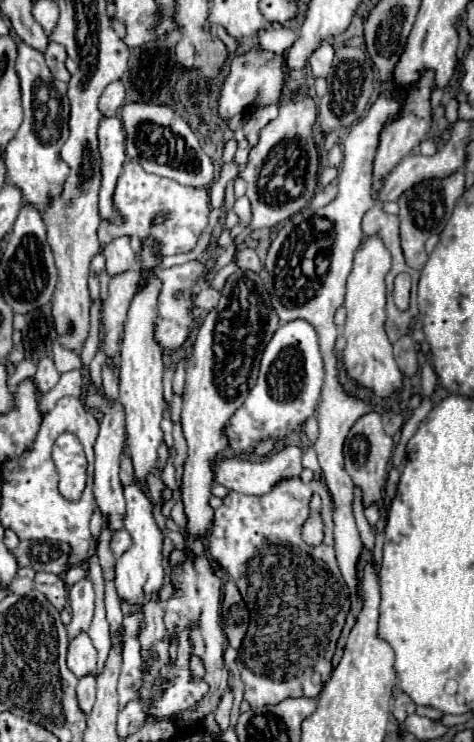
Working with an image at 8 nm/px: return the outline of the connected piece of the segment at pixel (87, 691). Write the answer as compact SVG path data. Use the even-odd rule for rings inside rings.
M86 675L84 679L80 679L76 693L78 693L78 703L80 703L82 711L90 713L94 699L96 699L96 675Z

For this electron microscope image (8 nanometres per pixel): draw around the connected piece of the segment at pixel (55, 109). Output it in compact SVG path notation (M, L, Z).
M26 43L18 45L16 71L22 85L22 109L24 121L16 137L8 143L4 151L8 181L22 191L22 203L32 205L36 211L44 213L52 199L60 195L66 179L68 165L60 159L60 147L68 139L68 115L70 105L66 97L66 83L58 81L44 63L44 55Z

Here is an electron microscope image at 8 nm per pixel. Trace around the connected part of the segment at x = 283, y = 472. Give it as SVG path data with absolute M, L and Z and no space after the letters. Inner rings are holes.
M282 447L274 455L270 455L268 459L262 459L258 463L246 461L246 459L224 459L224 457L218 457L214 463L216 481L220 485L224 485L226 489L232 489L232 491L238 491L244 495L266 495L282 479L298 477L302 473L302 469L304 467L302 467L302 449L300 447Z

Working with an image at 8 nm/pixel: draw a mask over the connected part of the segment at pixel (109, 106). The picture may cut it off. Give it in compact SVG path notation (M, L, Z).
M114 81L114 83L110 83L110 85L104 89L104 93L102 93L102 97L100 97L100 103L98 103L98 109L100 109L100 113L102 113L104 117L116 115L124 101L124 85L122 85L122 81Z

